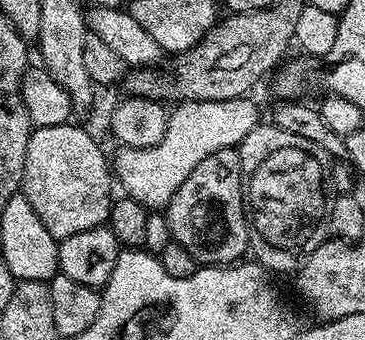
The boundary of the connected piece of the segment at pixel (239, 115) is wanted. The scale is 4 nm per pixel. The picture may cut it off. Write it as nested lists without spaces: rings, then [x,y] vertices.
[[[252,97],[232,98],[226,102],[187,102],[182,101],[181,106],[177,106],[171,110],[169,114],[169,123],[165,129],[163,140],[159,140],[159,144],[155,144],[151,148],[133,148],[131,146],[121,146],[117,155],[111,158],[111,174],[117,182],[122,186],[124,193],[134,201],[140,202],[142,206],[150,211],[157,212],[169,205],[171,199],[175,196],[175,192],[179,192],[179,184],[183,184],[183,180],[187,180],[187,176],[191,176],[191,172],[195,172],[195,168],[199,164],[203,164],[203,160],[207,160],[207,156],[211,156],[220,150],[228,150],[230,148],[240,147],[241,142],[247,136],[247,132],[251,132],[259,125],[257,118],[257,106],[252,102]]]

